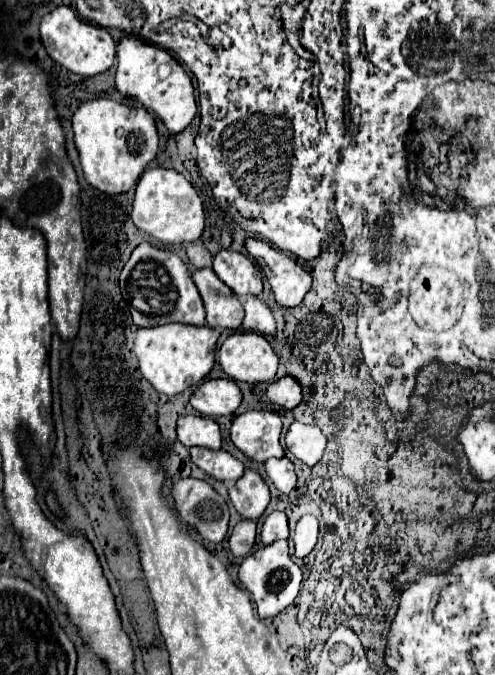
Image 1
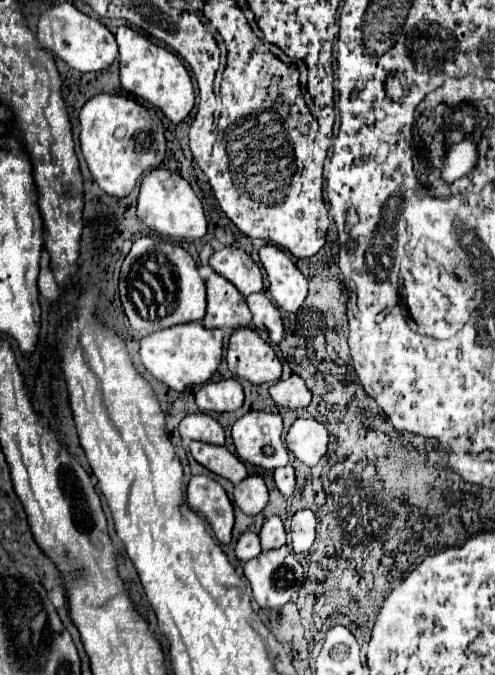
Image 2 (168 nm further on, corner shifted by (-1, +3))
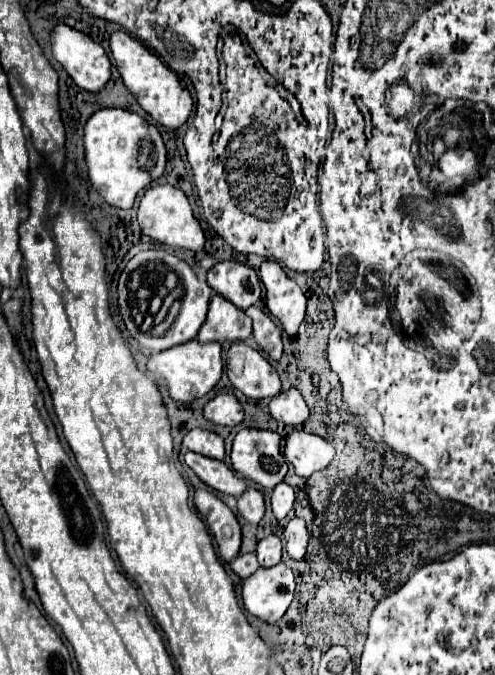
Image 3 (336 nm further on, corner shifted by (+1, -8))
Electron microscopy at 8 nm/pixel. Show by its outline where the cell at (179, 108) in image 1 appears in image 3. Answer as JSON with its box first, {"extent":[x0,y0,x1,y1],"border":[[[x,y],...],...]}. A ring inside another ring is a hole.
{"extent":[109,31,193,129],"border":[[[113,31],[109,37],[109,49],[111,55],[115,57],[115,65],[117,71],[123,77],[125,87],[131,91],[131,95],[135,97],[135,101],[163,127],[169,129],[179,129],[191,109],[193,109],[193,99],[189,95],[189,91],[183,87],[179,75],[175,71],[171,71],[167,65],[161,63],[161,59],[157,55],[153,55],[145,45],[141,45],[139,39],[131,37],[125,31]]]}

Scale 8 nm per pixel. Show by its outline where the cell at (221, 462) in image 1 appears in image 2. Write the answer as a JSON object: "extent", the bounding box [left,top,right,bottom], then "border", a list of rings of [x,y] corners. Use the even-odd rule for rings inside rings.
{"extent":[191,442,247,484],"border":[[[191,442],[191,456],[203,464],[207,470],[211,470],[217,476],[223,476],[231,480],[233,484],[241,482],[247,476],[245,464],[233,456],[225,446],[213,446],[205,442]]]}

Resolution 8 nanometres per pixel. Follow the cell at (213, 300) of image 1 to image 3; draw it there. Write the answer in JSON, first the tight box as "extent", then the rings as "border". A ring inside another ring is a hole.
{"extent":[197,295,251,341],"border":[[[213,295],[209,303],[207,321],[199,329],[197,341],[245,341],[251,335],[251,319],[239,307],[231,307],[221,295]]]}

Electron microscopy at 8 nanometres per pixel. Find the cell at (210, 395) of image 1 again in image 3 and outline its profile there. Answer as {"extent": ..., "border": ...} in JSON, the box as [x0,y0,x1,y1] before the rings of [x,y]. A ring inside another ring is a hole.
{"extent":[203,395,243,427],"border":[[[217,395],[215,399],[211,399],[205,409],[203,415],[217,423],[217,425],[227,425],[227,427],[235,427],[243,421],[243,407],[241,403],[235,399],[235,395]]]}

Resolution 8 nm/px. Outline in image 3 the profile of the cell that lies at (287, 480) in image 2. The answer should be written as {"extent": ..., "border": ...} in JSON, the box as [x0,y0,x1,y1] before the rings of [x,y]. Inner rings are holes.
{"extent":[271,483,295,521],"border":[[[279,483],[273,489],[271,509],[273,509],[273,515],[275,515],[277,521],[281,521],[293,509],[293,501],[295,501],[295,493],[293,493],[293,489],[287,483]]]}

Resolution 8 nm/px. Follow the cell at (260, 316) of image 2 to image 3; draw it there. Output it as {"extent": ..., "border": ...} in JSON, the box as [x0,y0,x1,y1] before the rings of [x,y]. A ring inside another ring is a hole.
{"extent":[245,305,283,361],"border":[[[257,305],[249,307],[245,311],[253,319],[253,337],[259,343],[259,347],[275,361],[281,359],[283,343],[281,343],[281,329],[271,321],[271,317]]]}

